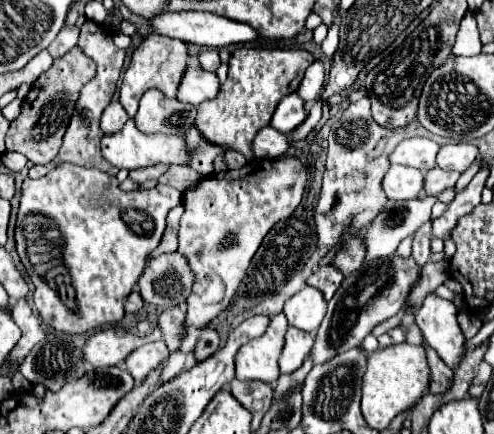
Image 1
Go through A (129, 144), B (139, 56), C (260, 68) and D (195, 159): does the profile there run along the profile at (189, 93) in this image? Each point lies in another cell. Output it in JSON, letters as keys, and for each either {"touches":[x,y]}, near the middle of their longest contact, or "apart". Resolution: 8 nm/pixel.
{"A":"apart","B":{"touches":[181,79]},"C":{"touches":[212,98]},"D":"apart"}

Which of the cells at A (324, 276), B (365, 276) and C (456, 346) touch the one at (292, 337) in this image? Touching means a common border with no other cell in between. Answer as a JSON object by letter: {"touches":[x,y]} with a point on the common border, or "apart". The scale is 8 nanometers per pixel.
{"A":"apart","B":{"touches":[313,344]},"C":"apart"}

